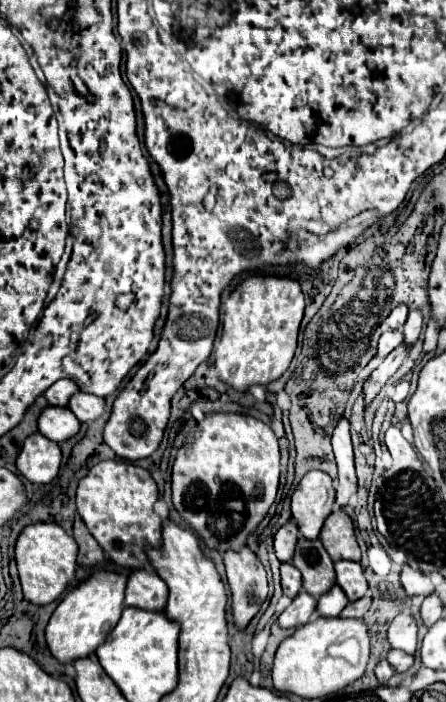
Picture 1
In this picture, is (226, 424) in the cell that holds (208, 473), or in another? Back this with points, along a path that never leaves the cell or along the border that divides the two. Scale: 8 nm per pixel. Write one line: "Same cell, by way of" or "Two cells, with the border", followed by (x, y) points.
Same cell, by way of (202, 440)

